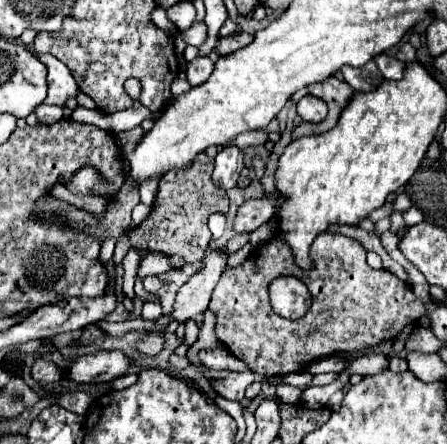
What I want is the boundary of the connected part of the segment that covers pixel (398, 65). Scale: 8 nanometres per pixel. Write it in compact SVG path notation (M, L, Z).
M386 53L378 55L374 61L376 61L376 65L378 65L378 69L380 69L380 73L382 73L384 79L388 79L388 81L398 81L398 79L404 77L406 65L404 65L402 61L398 61L398 59L394 59L394 57L386 55Z

